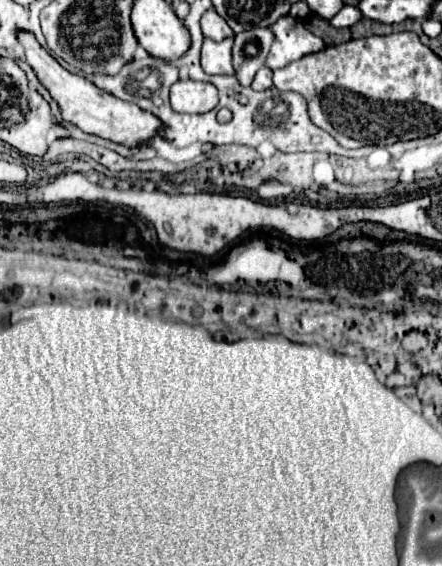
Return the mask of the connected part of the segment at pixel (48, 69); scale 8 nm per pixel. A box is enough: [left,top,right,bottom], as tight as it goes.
[17,31,163,149]

